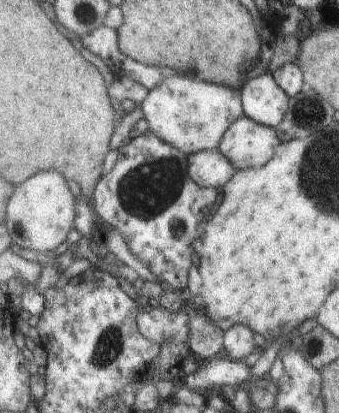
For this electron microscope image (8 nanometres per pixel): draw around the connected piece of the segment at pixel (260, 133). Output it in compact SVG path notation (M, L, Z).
M245 115L233 124L220 148L240 171L273 161L282 142L278 128Z

